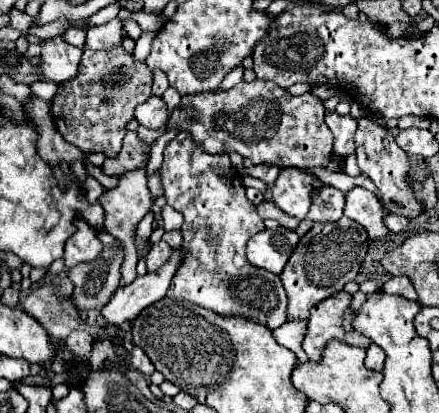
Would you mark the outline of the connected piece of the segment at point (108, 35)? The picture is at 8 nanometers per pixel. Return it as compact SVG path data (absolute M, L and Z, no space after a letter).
M111 19L101 27L87 27L87 47L89 49L109 49L121 45L121 19Z

